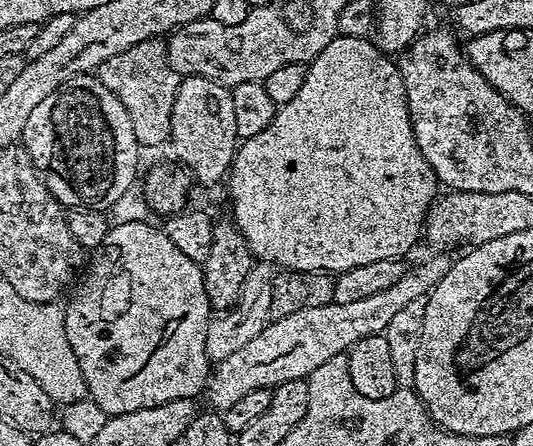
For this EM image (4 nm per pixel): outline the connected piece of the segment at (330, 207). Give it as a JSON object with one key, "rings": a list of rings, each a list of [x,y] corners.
{"rings":[[[336,35],[327,45],[322,49],[314,59],[306,66],[307,74],[305,75],[305,81],[301,83],[301,87],[297,91],[297,95],[293,95],[293,99],[289,99],[289,103],[278,106],[275,111],[275,118],[269,123],[269,127],[265,127],[265,131],[258,132],[257,135],[246,138],[236,148],[235,157],[231,160],[231,168],[229,170],[229,176],[226,178],[225,186],[231,192],[231,213],[236,227],[241,231],[241,235],[246,239],[248,247],[250,247],[252,254],[260,262],[270,263],[275,267],[282,267],[284,270],[296,269],[297,271],[319,271],[321,273],[330,273],[332,275],[338,275],[344,273],[349,267],[361,267],[361,263],[377,263],[377,259],[399,259],[407,253],[415,245],[415,240],[420,240],[423,223],[427,220],[427,211],[430,209],[432,203],[437,196],[437,182],[435,180],[435,172],[433,167],[429,167],[429,163],[425,159],[425,155],[421,155],[421,151],[417,148],[417,139],[413,135],[413,127],[411,126],[411,120],[407,114],[407,100],[405,99],[405,87],[403,86],[403,80],[399,74],[399,66],[388,54],[382,53],[377,46],[375,46],[374,40],[367,37],[345,37],[342,35]]]}

